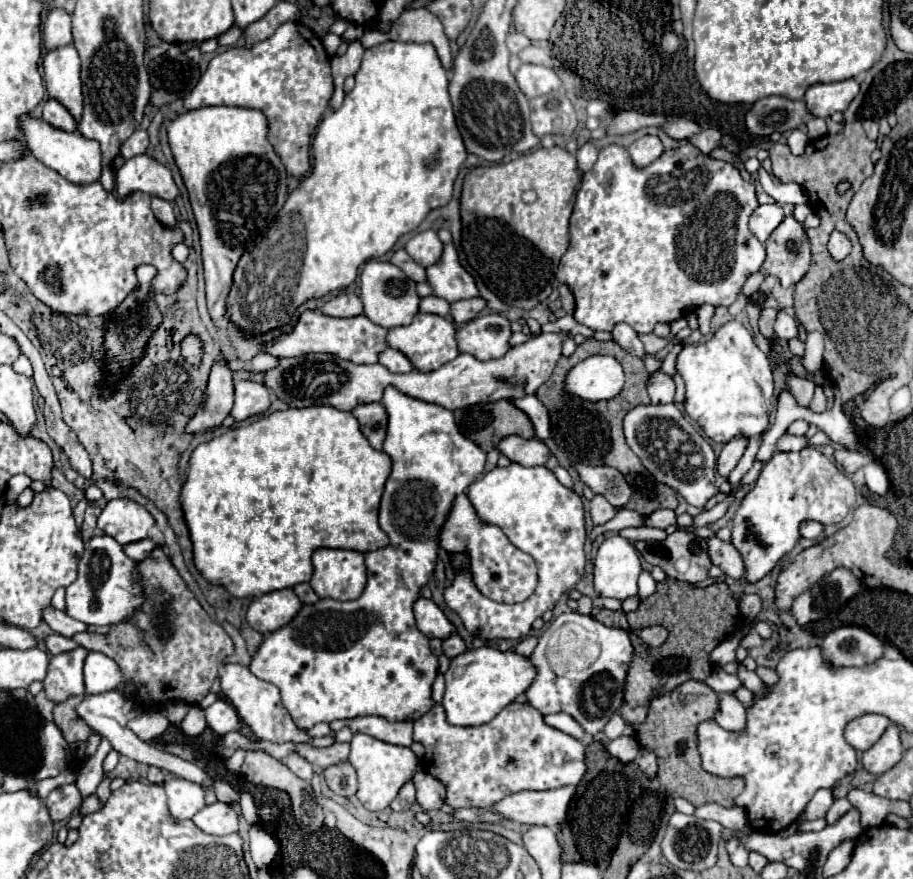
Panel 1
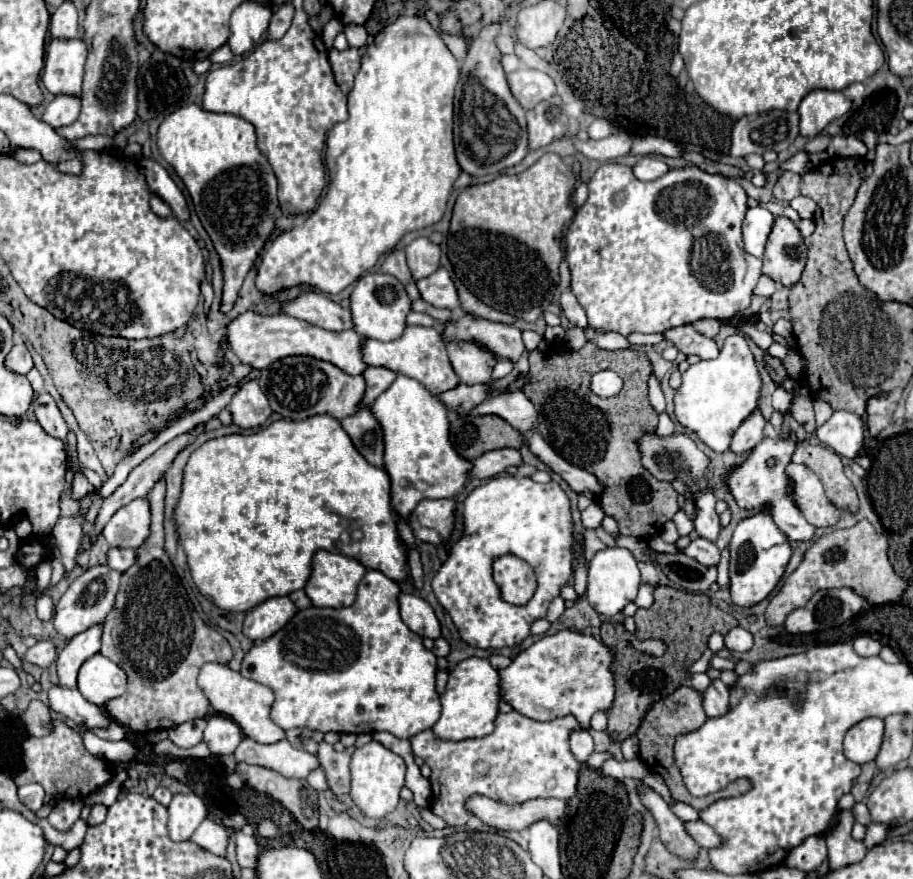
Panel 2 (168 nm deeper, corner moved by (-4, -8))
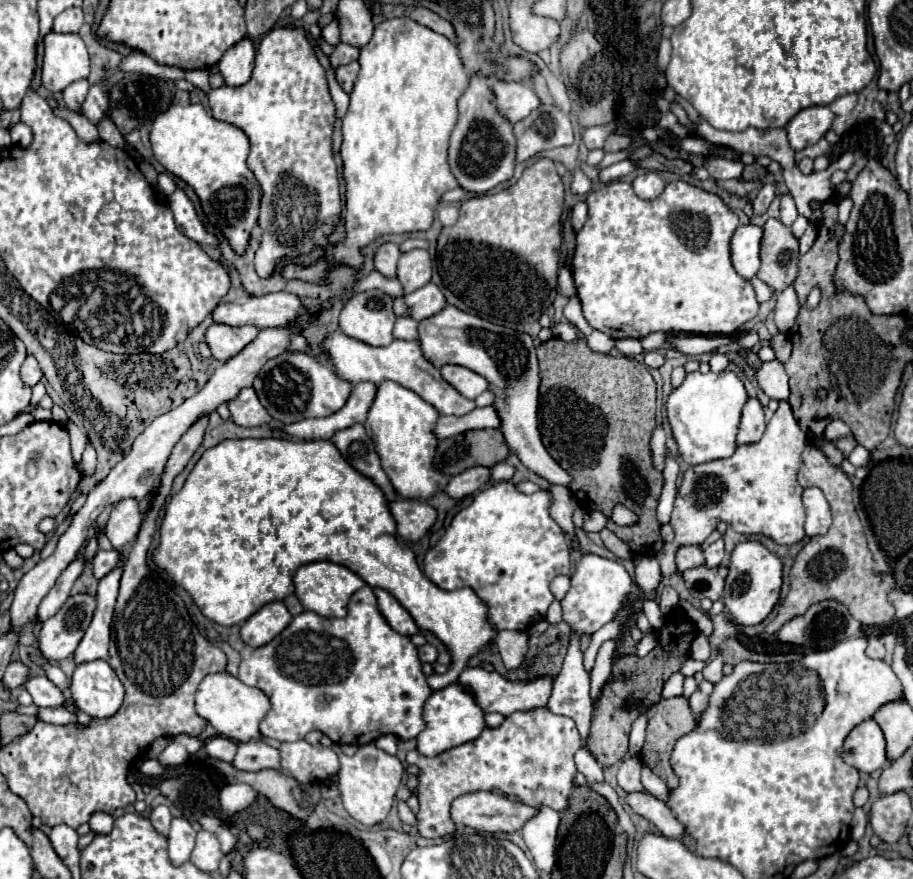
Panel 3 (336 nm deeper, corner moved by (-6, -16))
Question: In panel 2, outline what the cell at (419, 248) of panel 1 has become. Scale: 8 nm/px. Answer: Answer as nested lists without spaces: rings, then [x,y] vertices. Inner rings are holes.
[[[416,238],[406,246],[406,262],[414,282],[426,278],[440,266],[440,246],[432,244],[428,238]]]

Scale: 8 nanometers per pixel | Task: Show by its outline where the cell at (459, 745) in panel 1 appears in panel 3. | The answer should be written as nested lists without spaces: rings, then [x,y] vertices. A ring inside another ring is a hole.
[[[548,708],[532,710],[532,712],[514,712],[506,716],[506,720],[498,728],[484,728],[480,738],[466,742],[462,746],[456,746],[452,750],[446,750],[438,756],[426,758],[420,752],[412,750],[406,756],[408,764],[414,764],[420,768],[418,774],[418,800],[420,800],[420,810],[418,810],[418,830],[420,836],[424,838],[444,838],[456,832],[456,824],[450,818],[450,804],[454,798],[488,790],[496,792],[498,796],[506,796],[512,802],[524,802],[528,806],[540,808],[548,806],[552,810],[564,810],[568,806],[568,796],[574,790],[574,776],[576,776],[576,766],[574,766],[574,754],[576,750],[582,748],[582,740],[576,728],[576,722],[566,716],[552,714]]]

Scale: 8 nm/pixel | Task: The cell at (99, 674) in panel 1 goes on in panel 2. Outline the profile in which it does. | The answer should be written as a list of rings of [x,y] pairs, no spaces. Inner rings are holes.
[[[94,654],[78,672],[78,690],[88,702],[104,706],[108,700],[124,694],[126,674],[106,656]]]

